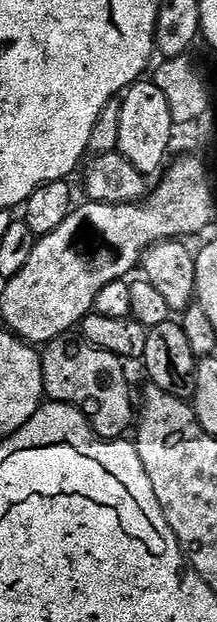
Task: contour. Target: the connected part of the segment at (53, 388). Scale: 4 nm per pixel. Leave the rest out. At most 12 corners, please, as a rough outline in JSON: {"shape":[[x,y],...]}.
{"shape":[[74,333],[45,344],[47,400],[100,439],[136,419],[127,364]]}

